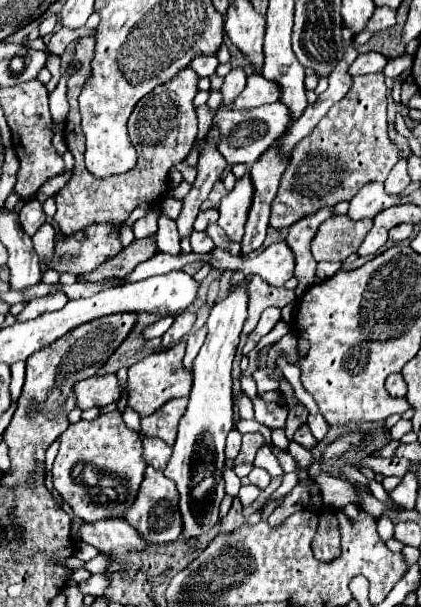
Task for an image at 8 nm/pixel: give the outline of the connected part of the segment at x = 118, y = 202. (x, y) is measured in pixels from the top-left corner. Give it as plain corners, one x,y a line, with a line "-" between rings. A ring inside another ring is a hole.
82,37
76,43
76,53
74,53
74,61
80,63
80,71
76,71
68,79
70,113
66,117
66,127
64,127
66,145
68,151
74,155
76,165
74,165
72,179
66,183
66,187
60,189
60,195
56,195
58,211
54,215
54,221
60,227
60,231
68,235
86,227
86,223
112,221
122,225
128,219
128,215
136,209
136,205
140,203
156,205
162,199
162,193
168,191
168,169
188,157
198,135
196,107
192,105
192,99
198,91
196,89
198,75
190,67
186,67
184,71
178,71
168,83
154,87
134,107
128,119
128,135
138,151
136,167
116,177
106,177
106,179
94,177
84,167
86,147
84,147
84,133
80,127
80,109
78,109
78,95
82,91
82,85
92,77
92,57
94,57
94,37

